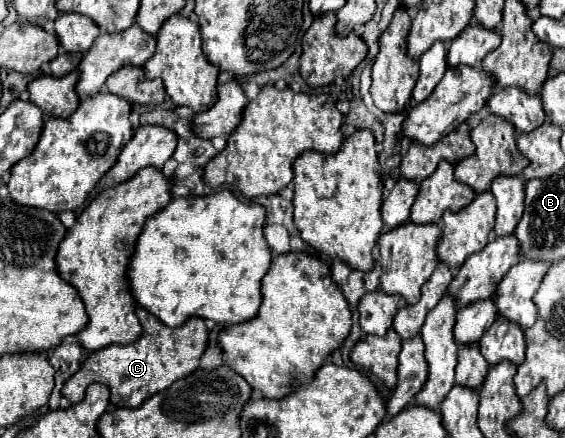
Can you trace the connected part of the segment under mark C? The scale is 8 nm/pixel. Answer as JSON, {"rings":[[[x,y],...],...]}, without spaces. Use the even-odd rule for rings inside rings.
{"rings":[[[137,307],[137,317],[143,325],[143,333],[137,341],[129,345],[109,345],[105,349],[93,351],[81,365],[81,369],[65,383],[63,395],[75,405],[83,401],[85,389],[91,383],[103,383],[111,391],[111,403],[115,407],[139,407],[151,395],[167,389],[177,379],[187,377],[199,367],[199,359],[207,347],[207,327],[203,319],[187,319],[177,329],[163,325],[147,309]]]}

